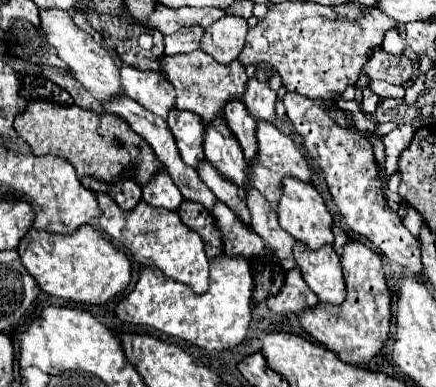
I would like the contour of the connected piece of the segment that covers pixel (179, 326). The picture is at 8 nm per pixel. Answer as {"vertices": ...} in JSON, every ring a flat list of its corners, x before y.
{"vertices":[[224,255,210,259,210,289,204,295,196,295,188,285,168,279,164,273,158,273,158,269,144,267,140,271,140,279,138,279,134,291,128,293,116,305,114,313,120,321,136,323,136,325,150,325,158,331,164,331,168,335,190,341,198,347,204,347,210,351,222,351,222,349,236,347,246,337,246,331,250,325,250,311,252,311,252,289,254,289,254,283,252,283,250,265,246,265,246,261,226,261]]}

